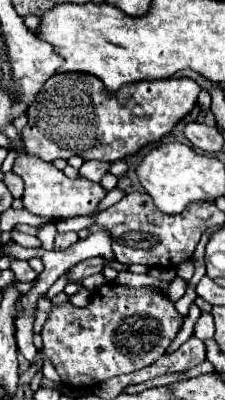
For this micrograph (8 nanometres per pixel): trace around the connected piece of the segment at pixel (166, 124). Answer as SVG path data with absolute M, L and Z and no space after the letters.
M63 72L49 78L43 90L37 94L35 102L29 110L29 124L25 126L21 138L27 156L37 156L45 162L53 162L55 158L71 158L81 156L83 160L125 160L137 154L151 142L159 142L163 136L171 134L175 126L197 106L197 96L201 86L191 78L169 78L159 82L135 82L131 86L123 86L117 92L107 92L103 82L97 76L87 72Z

